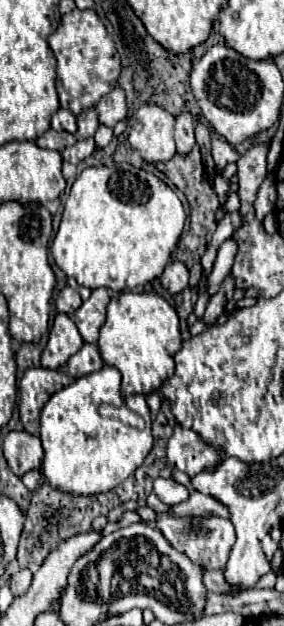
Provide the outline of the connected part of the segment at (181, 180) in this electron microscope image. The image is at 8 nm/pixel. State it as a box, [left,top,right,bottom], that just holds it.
[155,146,219,268]

